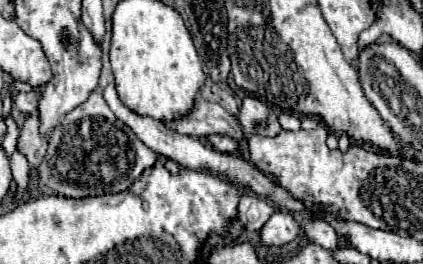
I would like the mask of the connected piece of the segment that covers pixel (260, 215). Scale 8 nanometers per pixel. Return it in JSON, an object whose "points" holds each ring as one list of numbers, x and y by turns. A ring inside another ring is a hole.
{"points":[[240,195,238,203,238,221,246,231,260,231,260,227,274,213,274,207,262,199,254,199,254,195]]}

